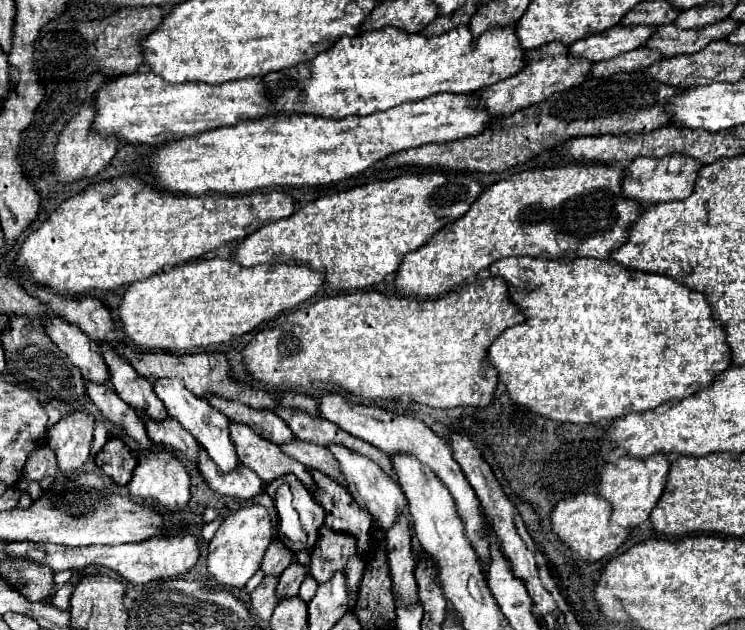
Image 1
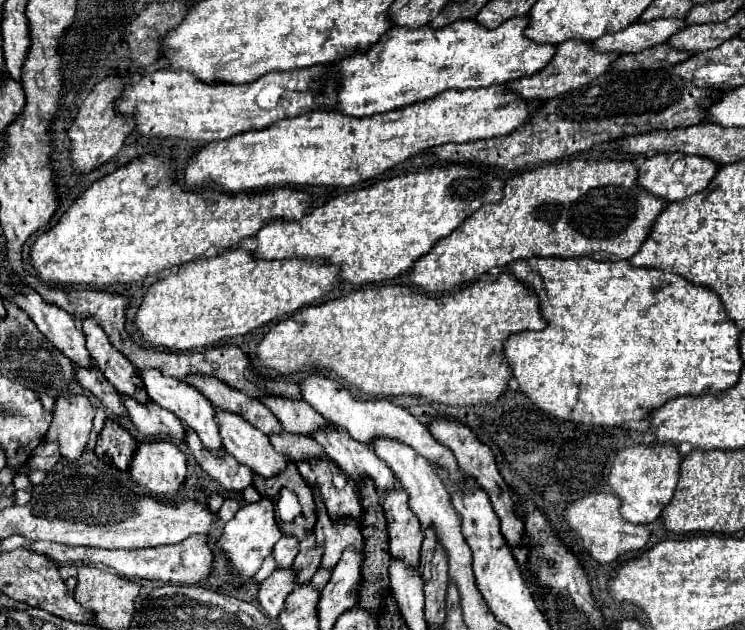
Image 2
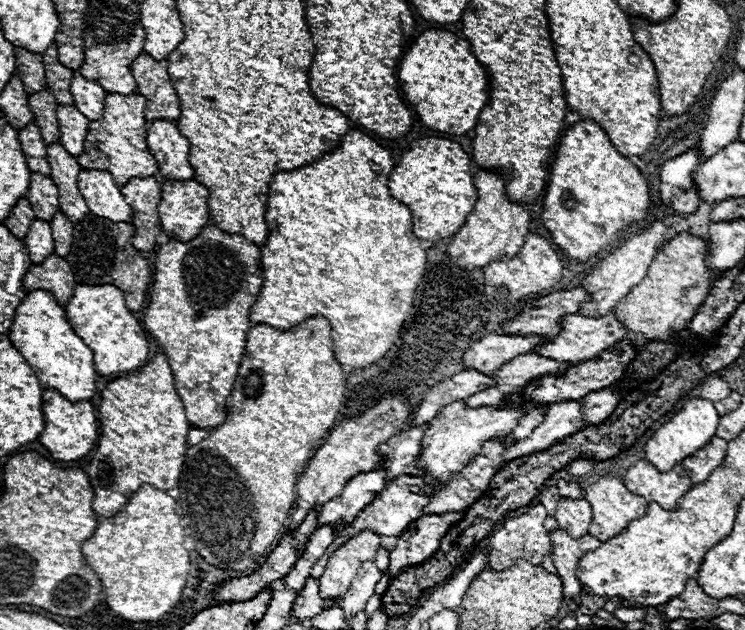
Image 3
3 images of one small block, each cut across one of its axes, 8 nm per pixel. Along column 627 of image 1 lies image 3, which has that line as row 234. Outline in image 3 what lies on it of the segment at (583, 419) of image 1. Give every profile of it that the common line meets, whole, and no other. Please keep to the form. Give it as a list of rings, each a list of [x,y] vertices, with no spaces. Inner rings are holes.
[[[350,130],[340,144],[324,154],[320,160],[300,166],[296,170],[282,170],[276,172],[276,176],[270,182],[270,192],[268,192],[268,206],[266,206],[266,226],[268,226],[268,238],[264,242],[262,256],[260,256],[260,264],[264,270],[264,284],[260,288],[260,294],[256,298],[256,304],[250,310],[250,320],[252,324],[270,324],[278,330],[288,330],[292,326],[296,326],[298,322],[314,316],[314,314],[322,314],[330,320],[332,326],[332,340],[334,340],[334,354],[340,360],[342,366],[350,366],[350,368],[364,368],[376,360],[380,360],[392,346],[392,342],[398,338],[402,322],[408,316],[408,310],[412,308],[412,298],[414,292],[418,288],[418,284],[422,282],[422,276],[426,272],[426,254],[420,248],[420,240],[414,236],[412,232],[412,214],[410,208],[406,204],[400,204],[398,200],[394,200],[388,192],[388,176],[394,168],[394,160],[390,156],[390,152],[386,148],[382,148],[374,138],[370,138],[368,134],[360,132],[360,130]]]

